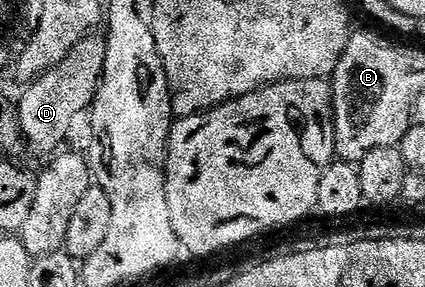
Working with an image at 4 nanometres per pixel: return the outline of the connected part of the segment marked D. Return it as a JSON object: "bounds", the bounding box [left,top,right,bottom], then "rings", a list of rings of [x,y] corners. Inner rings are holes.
{"bounds":[18,34,106,153],"rings":[[[93,34],[78,42],[70,54],[58,66],[54,66],[43,76],[31,81],[24,92],[24,97],[18,100],[18,119],[20,132],[23,139],[28,144],[32,143],[40,152],[55,153],[60,143],[72,132],[72,127],[76,124],[76,119],[80,115],[85,115],[86,110],[91,109],[92,99],[96,97],[96,91],[100,85],[100,79],[104,73],[104,63],[106,62],[106,39],[103,35]]]}

